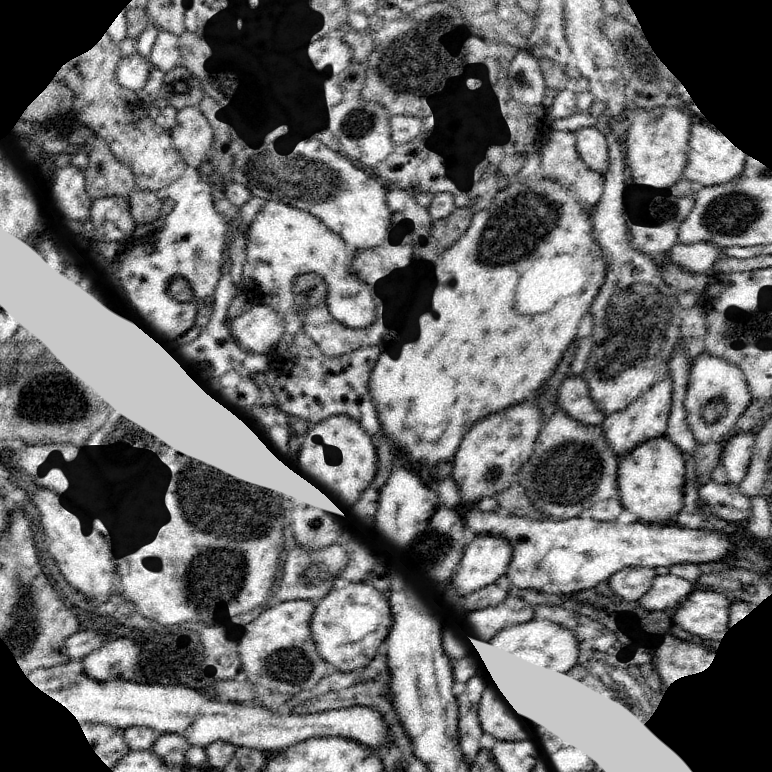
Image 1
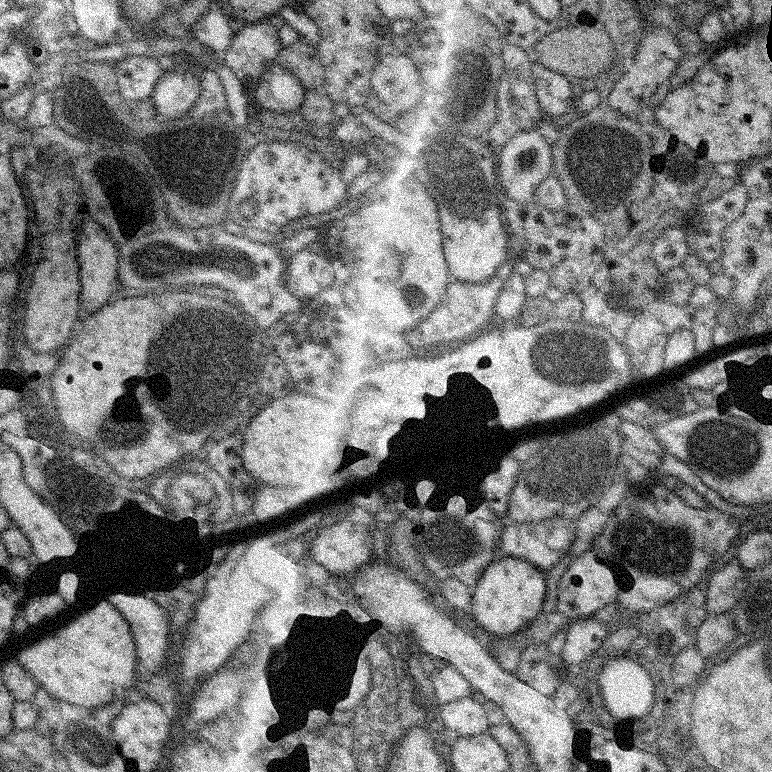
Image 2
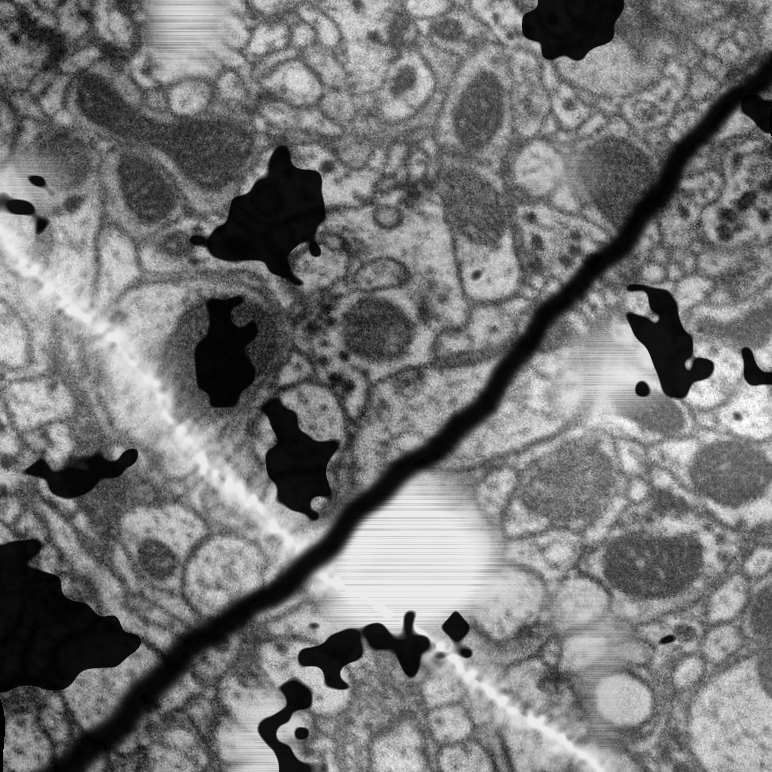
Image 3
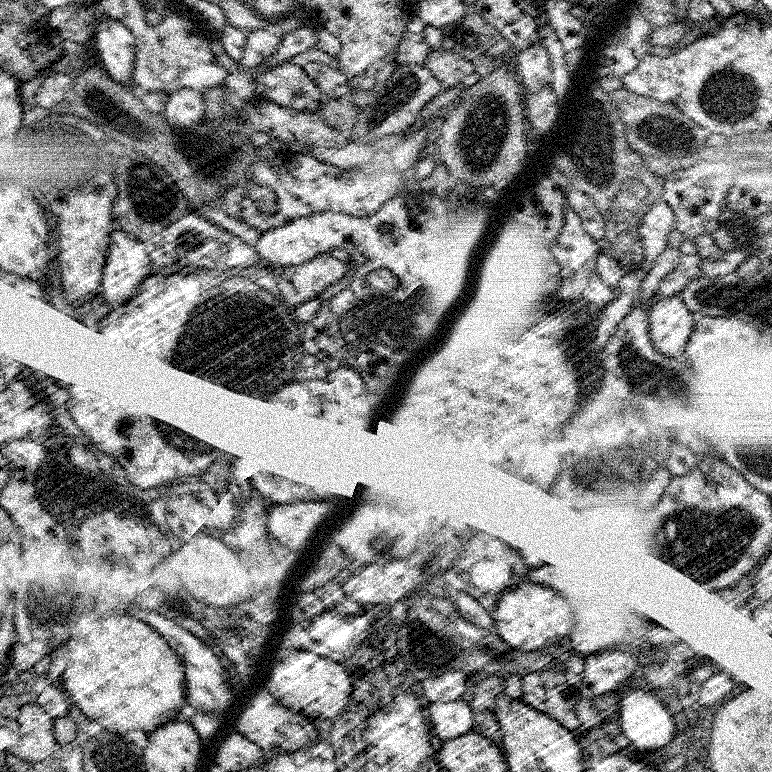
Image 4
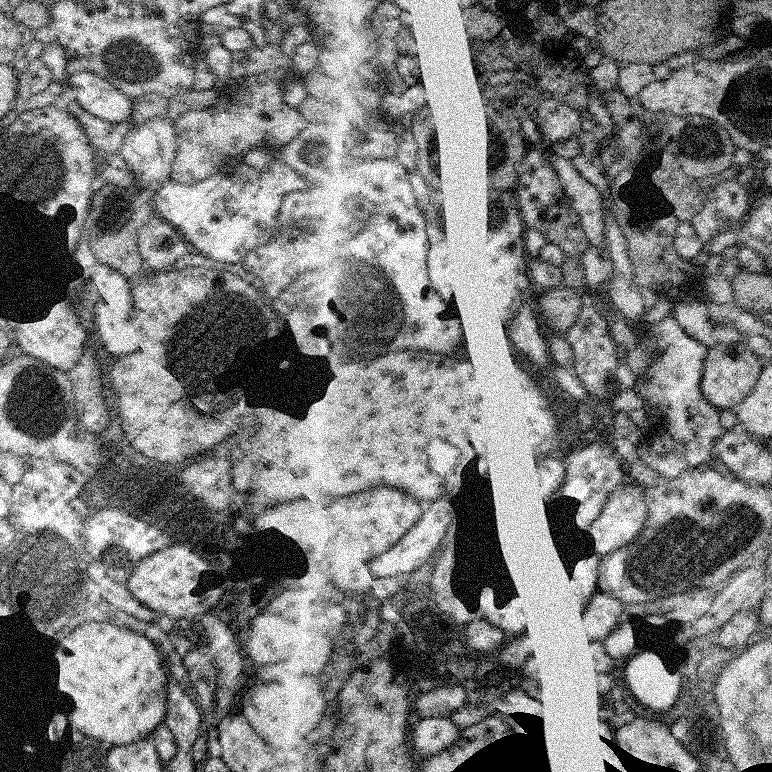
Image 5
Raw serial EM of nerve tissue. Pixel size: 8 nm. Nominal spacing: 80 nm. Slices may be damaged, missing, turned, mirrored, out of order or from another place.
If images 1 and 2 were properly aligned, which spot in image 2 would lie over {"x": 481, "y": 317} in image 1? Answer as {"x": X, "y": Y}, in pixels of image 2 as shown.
{"x": 506, "y": 403}

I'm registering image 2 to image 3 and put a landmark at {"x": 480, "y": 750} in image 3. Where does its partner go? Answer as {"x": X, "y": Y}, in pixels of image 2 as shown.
{"x": 494, "y": 741}

